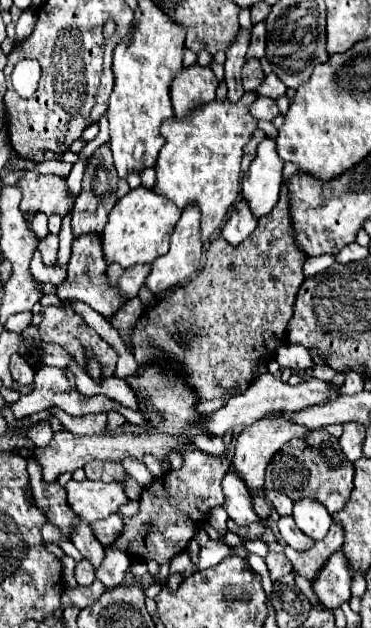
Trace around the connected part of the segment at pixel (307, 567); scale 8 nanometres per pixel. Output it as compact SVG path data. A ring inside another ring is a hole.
M333 523L333 527L329 529L327 537L323 541L317 541L309 551L299 553L291 547L285 547L283 553L287 555L287 559L293 563L293 571L309 581L313 581L313 577L317 577L317 573L325 567L325 561L329 561L329 557L339 551L343 545L343 531L337 523Z

